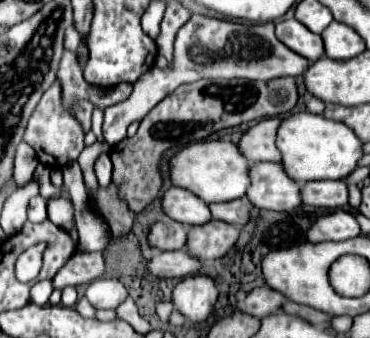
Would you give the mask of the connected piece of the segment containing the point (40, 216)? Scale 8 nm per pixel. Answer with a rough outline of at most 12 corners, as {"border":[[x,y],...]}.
{"border":[[38,195],[28,203],[28,221],[46,219],[46,199]]}

